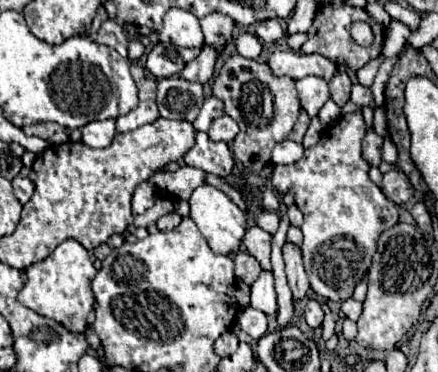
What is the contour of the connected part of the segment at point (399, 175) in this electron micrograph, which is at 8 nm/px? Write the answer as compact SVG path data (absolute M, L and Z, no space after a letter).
M391 169L389 173L383 175L383 185L381 191L387 199L391 199L393 203L401 205L405 201L411 199L413 195L413 185L409 183L407 175L401 169Z

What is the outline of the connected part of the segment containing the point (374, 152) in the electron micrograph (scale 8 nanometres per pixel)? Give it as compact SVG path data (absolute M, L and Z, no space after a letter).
M369 129L363 139L363 159L373 167L379 167L381 163L381 145L383 145L383 137Z

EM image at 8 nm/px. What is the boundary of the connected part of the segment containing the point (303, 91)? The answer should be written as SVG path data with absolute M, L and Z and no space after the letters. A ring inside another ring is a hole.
M305 77L305 79L295 81L295 87L297 87L297 97L299 97L301 107L311 117L315 117L319 113L319 109L327 103L327 99L330 99L329 85L323 79Z

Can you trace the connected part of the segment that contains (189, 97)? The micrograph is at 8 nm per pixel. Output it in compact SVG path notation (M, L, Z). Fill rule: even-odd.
M179 75L159 81L157 105L165 119L187 119L195 121L203 107L205 91L201 83L191 83Z

